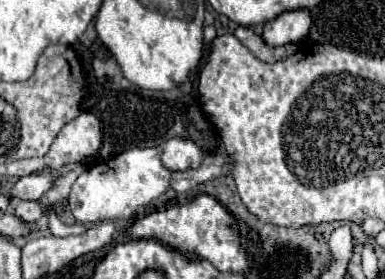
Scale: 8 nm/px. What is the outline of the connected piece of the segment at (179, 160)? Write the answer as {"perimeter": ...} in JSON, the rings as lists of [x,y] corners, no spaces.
{"perimeter":[[[172,137],[164,145],[162,161],[170,171],[184,171],[202,163],[204,151],[188,137]]]}

